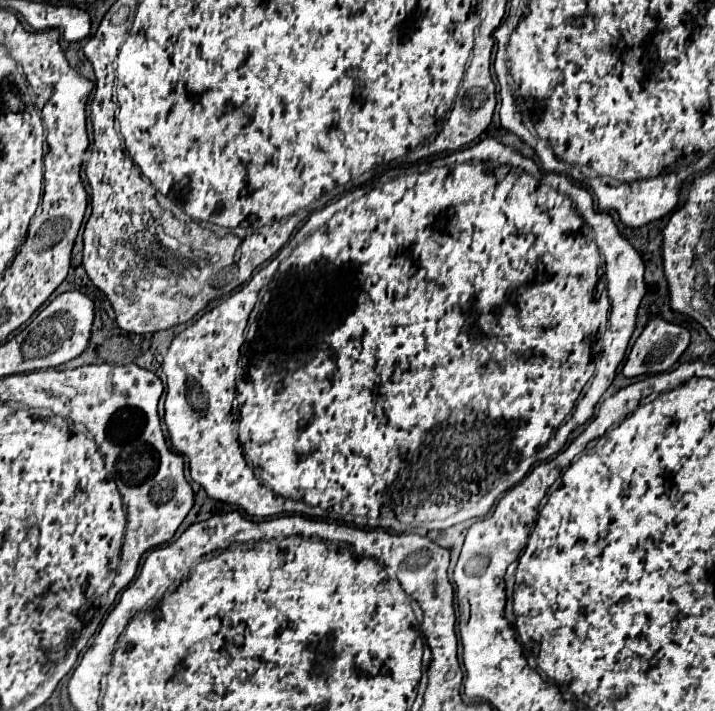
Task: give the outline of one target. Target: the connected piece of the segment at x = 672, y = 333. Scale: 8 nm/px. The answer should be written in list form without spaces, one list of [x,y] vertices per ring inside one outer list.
[[[653,317],[635,341],[625,365],[625,377],[657,375],[669,371],[681,353],[689,345],[689,331],[681,325],[667,323],[661,317]]]

